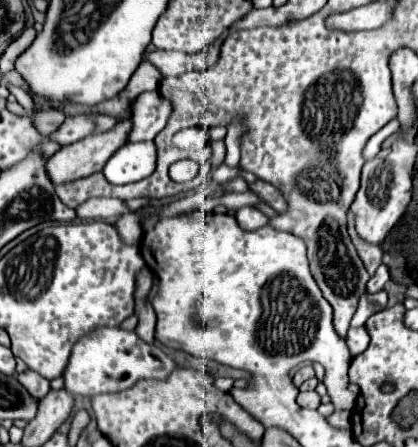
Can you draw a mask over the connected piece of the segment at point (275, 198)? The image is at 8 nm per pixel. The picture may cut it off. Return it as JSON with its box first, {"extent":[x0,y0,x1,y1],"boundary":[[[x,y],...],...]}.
{"extent":[250,180,288,212],"boundary":[[[258,180],[256,184],[250,186],[250,190],[256,192],[256,194],[258,194],[266,204],[270,204],[274,210],[278,210],[278,212],[286,212],[286,210],[288,210],[288,202],[286,202],[286,198],[282,196],[282,192],[280,192],[276,186]]]}

